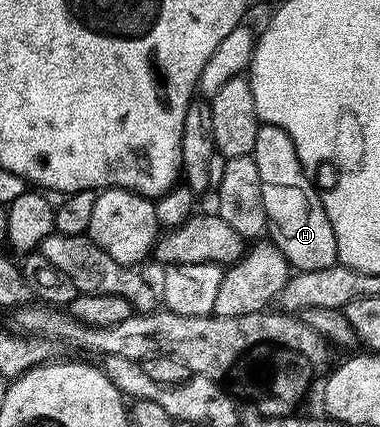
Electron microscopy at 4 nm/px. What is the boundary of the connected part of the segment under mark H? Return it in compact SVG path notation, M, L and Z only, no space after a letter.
M263 123L256 134L252 155L256 170L260 170L269 239L284 254L291 269L306 272L324 270L337 264L338 247L332 222L324 210L314 181L302 169L292 138L288 138L280 126Z

